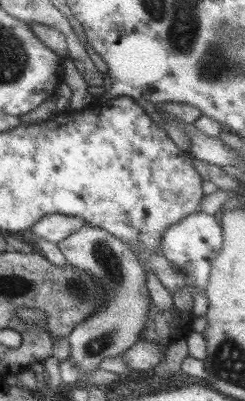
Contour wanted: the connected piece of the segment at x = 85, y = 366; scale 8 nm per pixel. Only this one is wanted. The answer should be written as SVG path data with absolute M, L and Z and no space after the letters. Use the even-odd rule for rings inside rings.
M89 224L78 228L56 245L66 263L79 267L93 279L97 279L105 287L109 297L105 304L101 304L101 308L97 308L91 316L85 316L81 323L75 325L66 337L70 347L68 360L81 373L91 373L97 369L101 360L109 356L121 356L139 340L149 307L144 268L124 242L106 230Z

